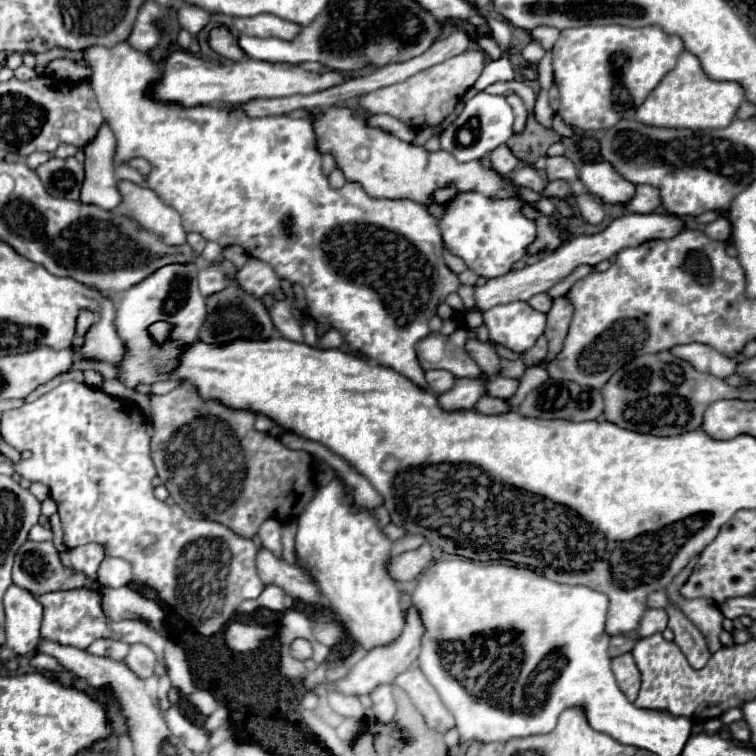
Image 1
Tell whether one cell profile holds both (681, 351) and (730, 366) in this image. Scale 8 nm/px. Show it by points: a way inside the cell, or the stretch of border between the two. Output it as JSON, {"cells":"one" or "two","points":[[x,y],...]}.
{"cells":"one","points":[[715,357]]}

